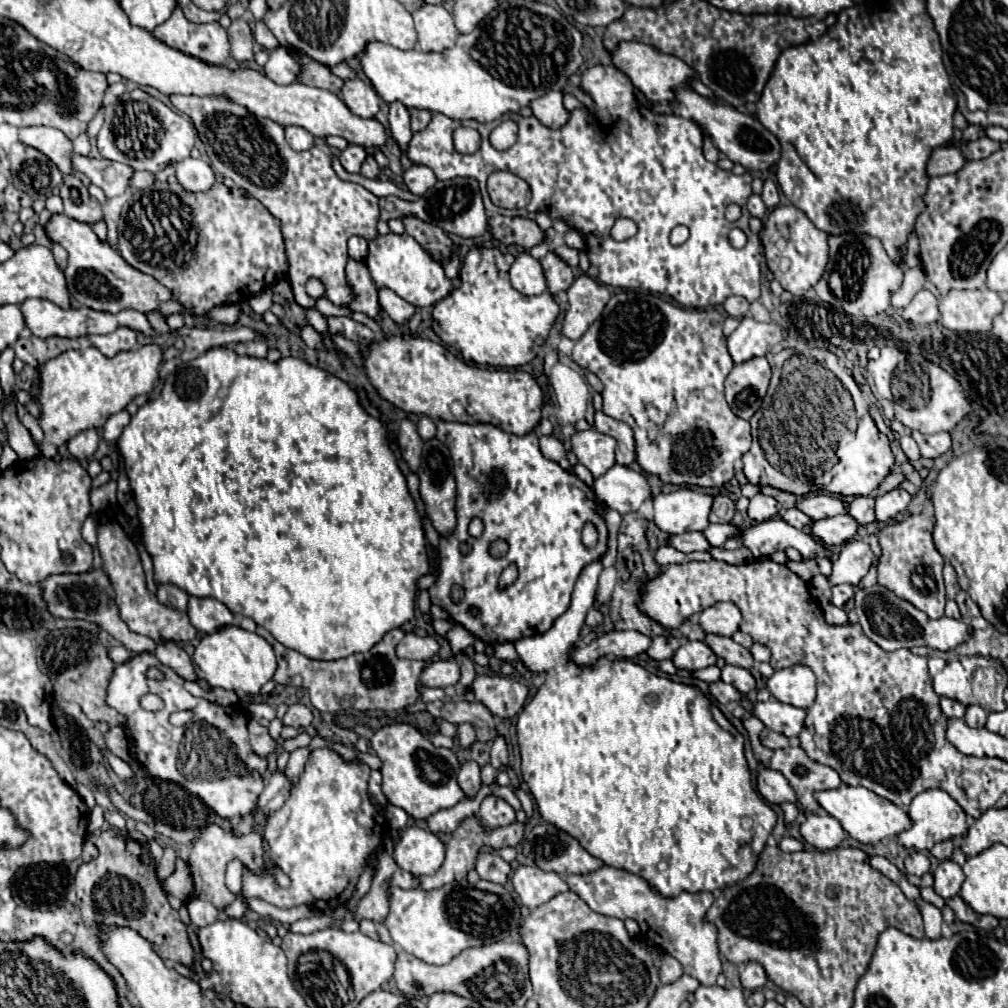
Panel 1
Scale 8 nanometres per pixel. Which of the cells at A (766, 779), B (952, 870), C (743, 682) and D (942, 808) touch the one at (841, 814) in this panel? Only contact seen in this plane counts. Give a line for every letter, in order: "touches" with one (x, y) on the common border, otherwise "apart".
A: apart
B: apart
C: apart
D: touches (909, 819)

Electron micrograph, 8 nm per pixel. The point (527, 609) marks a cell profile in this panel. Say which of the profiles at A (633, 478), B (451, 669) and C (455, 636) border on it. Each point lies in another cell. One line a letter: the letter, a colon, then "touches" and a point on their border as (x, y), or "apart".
A: touches (595, 493)
B: apart
C: touches (465, 629)

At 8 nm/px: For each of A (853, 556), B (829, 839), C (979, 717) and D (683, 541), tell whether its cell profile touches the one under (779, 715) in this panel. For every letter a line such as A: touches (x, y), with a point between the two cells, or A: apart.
A: apart
B: apart
C: apart
D: apart

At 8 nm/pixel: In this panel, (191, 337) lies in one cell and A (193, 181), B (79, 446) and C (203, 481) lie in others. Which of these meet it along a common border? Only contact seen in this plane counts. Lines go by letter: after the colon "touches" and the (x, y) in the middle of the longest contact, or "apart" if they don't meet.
A: apart
B: apart
C: touches (206, 351)

